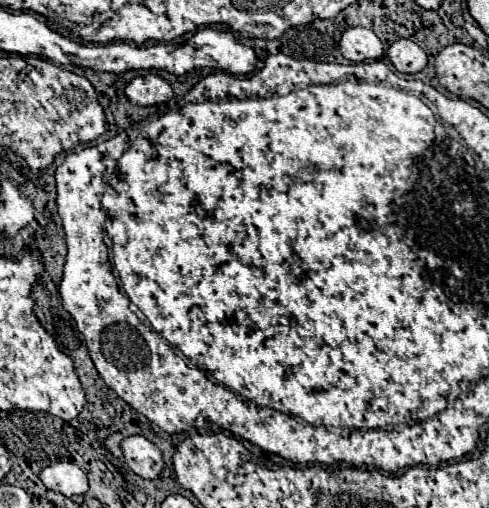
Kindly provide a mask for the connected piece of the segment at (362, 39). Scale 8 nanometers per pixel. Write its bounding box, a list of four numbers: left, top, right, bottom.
[340,27,384,63]

